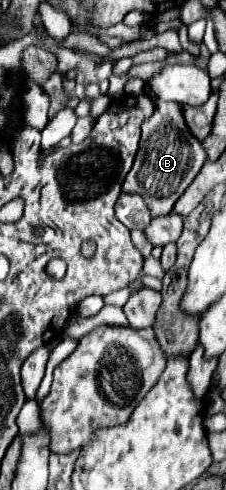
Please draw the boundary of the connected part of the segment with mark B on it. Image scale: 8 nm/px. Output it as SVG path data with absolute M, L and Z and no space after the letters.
M159 103L155 113L141 127L141 143L131 171L127 173L121 189L139 193L153 217L165 215L173 209L173 203L183 195L195 175L201 171L207 153L201 147L201 141L191 135L183 119L181 107L177 103Z

